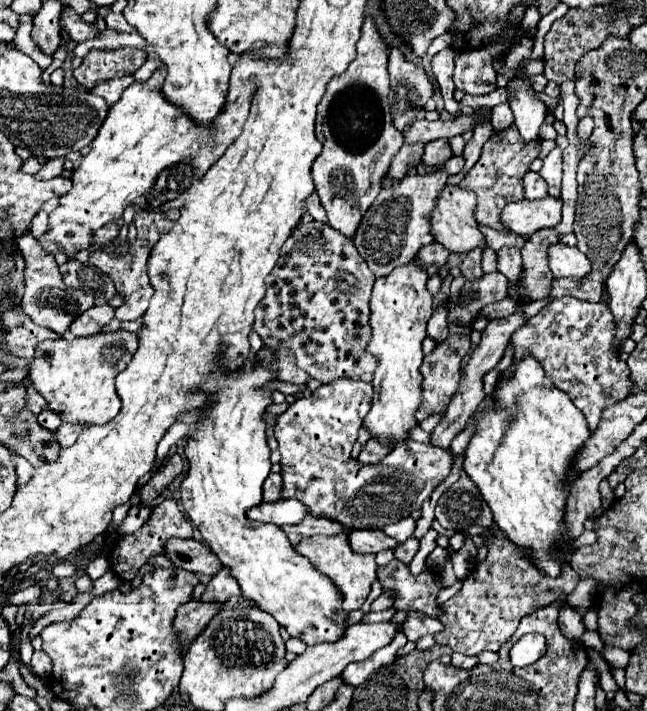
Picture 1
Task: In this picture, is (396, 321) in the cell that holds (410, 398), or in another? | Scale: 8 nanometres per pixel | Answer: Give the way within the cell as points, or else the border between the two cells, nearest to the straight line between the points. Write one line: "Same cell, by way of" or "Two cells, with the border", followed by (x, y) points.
Same cell, by way of (398, 360)

